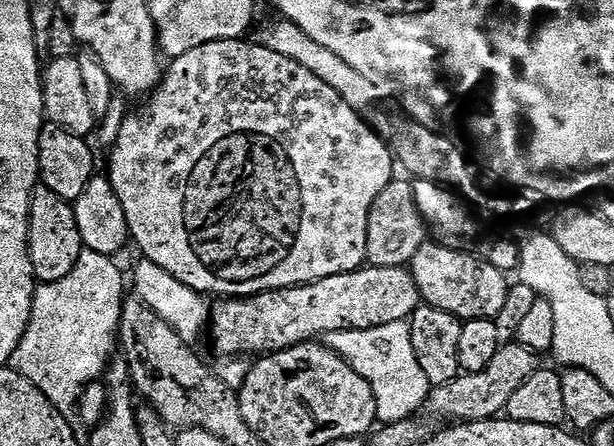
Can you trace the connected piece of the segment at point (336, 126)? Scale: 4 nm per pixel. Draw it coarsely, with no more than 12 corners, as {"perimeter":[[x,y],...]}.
{"perimeter":[[174,58],[131,241],[204,295],[352,273],[397,162],[309,67]]}

